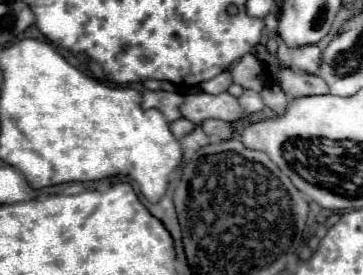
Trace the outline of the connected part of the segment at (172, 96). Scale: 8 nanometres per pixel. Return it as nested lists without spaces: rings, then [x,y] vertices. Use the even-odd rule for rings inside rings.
[[[145,91],[143,93],[143,109],[159,109],[169,123],[173,123],[173,121],[177,121],[181,117],[181,111],[179,111],[181,103],[183,103],[181,93],[169,93],[169,91]]]

